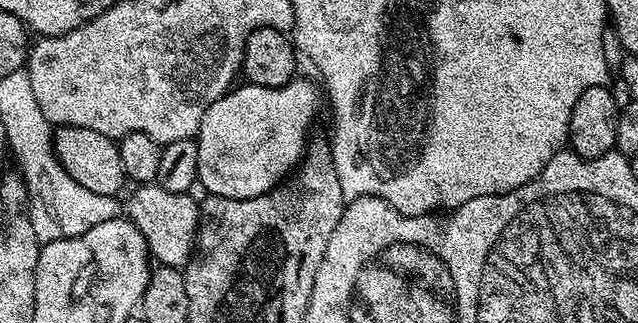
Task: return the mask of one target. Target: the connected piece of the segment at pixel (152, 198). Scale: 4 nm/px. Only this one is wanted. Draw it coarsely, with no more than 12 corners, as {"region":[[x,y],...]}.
{"region":[[141,184],[127,218],[162,266],[195,253],[199,202]]}

